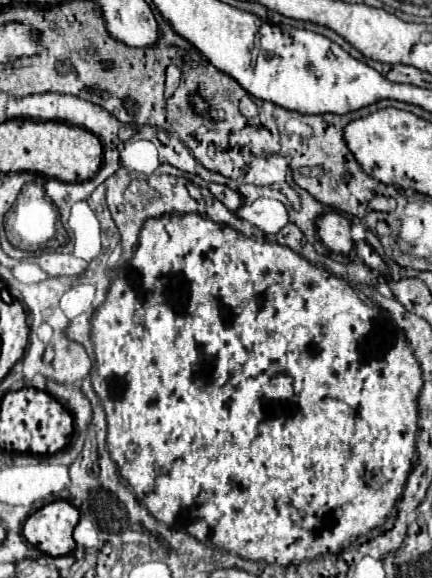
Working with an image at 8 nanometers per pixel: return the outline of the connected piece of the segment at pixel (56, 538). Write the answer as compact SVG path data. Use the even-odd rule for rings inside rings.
M57 500L39 508L27 518L23 536L47 556L65 556L75 550L75 540L71 534L77 522L77 508L67 500Z

